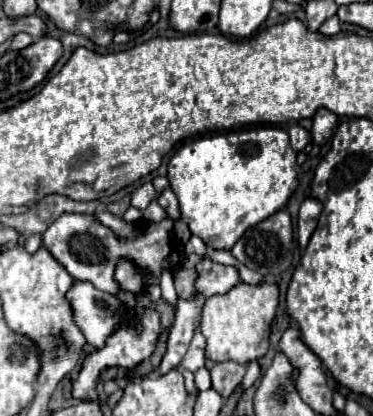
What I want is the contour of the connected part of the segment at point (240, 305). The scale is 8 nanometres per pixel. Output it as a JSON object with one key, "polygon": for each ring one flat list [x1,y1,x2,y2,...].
{"polygon":[[274,283,262,285,236,285,226,295,208,297,202,309,200,331,206,337,206,359,220,361,236,361,248,365,254,359,260,359,268,351,268,335,270,325,278,307,278,287]]}

